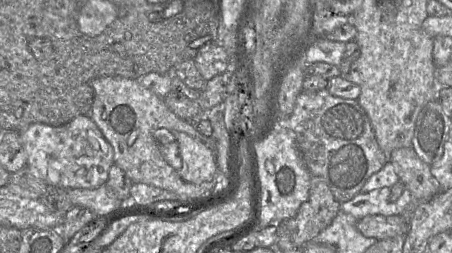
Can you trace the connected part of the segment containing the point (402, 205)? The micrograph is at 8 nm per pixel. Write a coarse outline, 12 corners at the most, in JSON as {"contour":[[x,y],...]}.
{"contour":[[390,187],[358,193],[340,210],[361,219],[403,215],[416,204],[406,188],[390,202]]}

